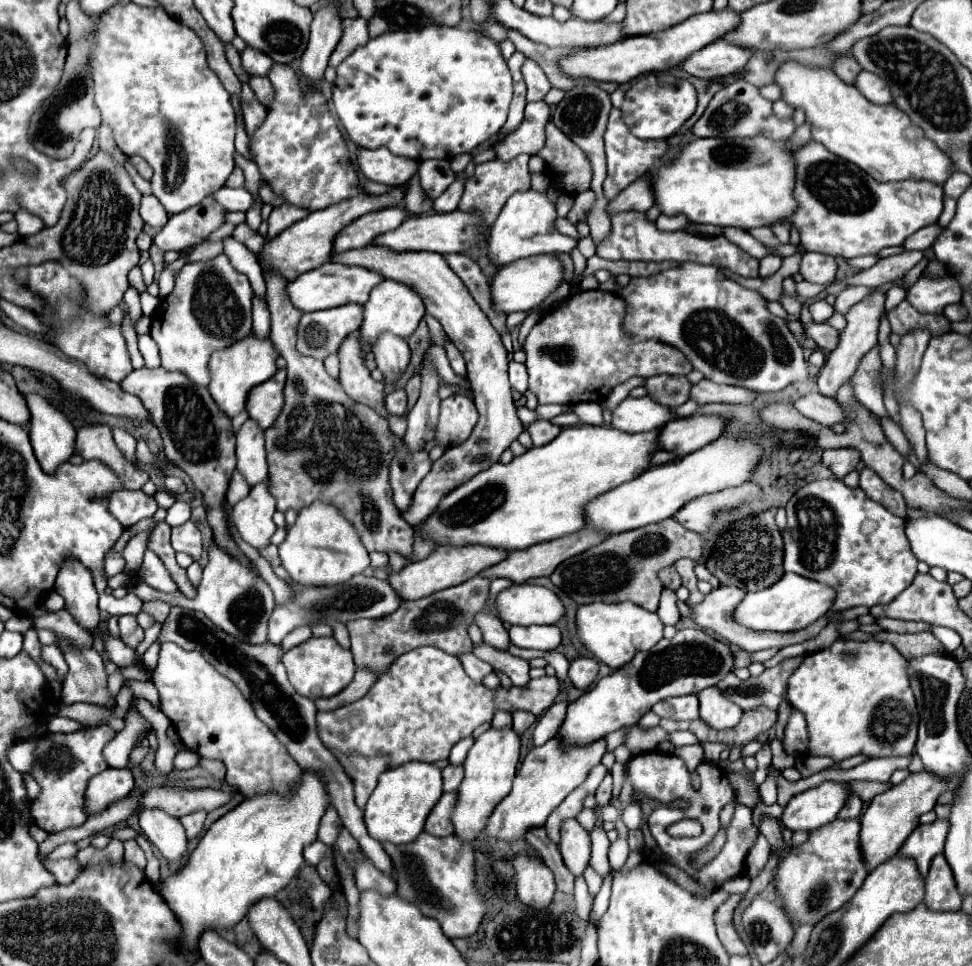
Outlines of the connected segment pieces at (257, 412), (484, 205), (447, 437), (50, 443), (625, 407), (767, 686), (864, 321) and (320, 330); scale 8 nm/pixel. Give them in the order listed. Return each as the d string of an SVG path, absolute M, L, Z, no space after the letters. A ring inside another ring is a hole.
M278 370L276 376L270 380L258 384L248 392L246 398L246 412L252 416L252 420L258 422L262 430L266 430L276 416L280 414L280 408L284 406L284 380L286 380L286 370Z
M520 154L518 158L510 160L510 162L502 162L498 158L490 160L490 162L484 162L484 164L478 164L476 166L476 172L472 178L466 180L464 184L464 194L460 198L460 204L458 208L464 210L464 212L472 212L472 210L478 210L484 224L490 226L496 216L500 214L502 206L506 204L506 200L518 192L518 190L524 190L530 186L530 172L528 172L528 158L526 154Z
M456 394L442 400L438 432L436 432L440 446L452 448L464 442L470 436L476 420L478 420L478 410L472 398Z
M38 394L26 396L30 412L32 412L32 428L30 442L34 454L44 472L54 474L56 468L70 460L76 444L76 430L68 422L68 418L58 412L52 404L48 404Z
M626 398L612 412L612 428L622 432L650 432L672 420L670 408L656 404L652 398Z
M804 656L786 658L778 666L764 670L762 676L748 680L738 680L736 674L730 672L724 680L720 680L718 688L724 692L724 696L728 696L728 700L736 702L742 710L756 708L760 704L776 710L782 698L786 698L788 678L802 664L802 660Z
M872 290L872 292L868 294L868 298L860 300L858 304L854 304L854 306L848 310L848 314L846 314L848 324L846 324L846 328L840 332L838 346L836 346L836 350L830 352L830 356L828 356L826 364L824 364L824 368L822 368L820 374L818 374L818 388L820 388L820 394L830 396L830 398L836 398L838 388L852 376L852 372L856 370L860 358L862 358L868 350L872 350L872 348L878 344L876 336L878 336L878 328L880 328L880 318L882 318L884 312L886 312L886 310L884 310L884 300L886 300L886 294L884 294L884 292Z
M346 304L344 308L330 308L328 312L304 314L298 326L296 350L320 360L334 354L342 340L360 328L362 310L360 304Z

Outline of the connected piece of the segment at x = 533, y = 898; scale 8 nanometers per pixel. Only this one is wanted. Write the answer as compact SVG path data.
M518 854L514 860L516 868L516 892L518 898L536 910L548 908L556 892L554 876L546 864L528 854Z

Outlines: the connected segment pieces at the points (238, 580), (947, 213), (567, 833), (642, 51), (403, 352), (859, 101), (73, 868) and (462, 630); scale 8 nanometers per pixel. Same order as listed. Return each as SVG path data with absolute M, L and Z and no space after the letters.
M216 544L210 550L210 560L208 566L204 568L204 576L202 576L202 584L200 590L196 594L196 598L188 599L180 591L173 594L165 594L153 589L140 578L133 578L128 590L134 593L143 602L162 600L171 606L179 606L182 608L192 608L192 610L200 610L204 612L220 630L224 630L226 634L248 642L248 644L264 644L268 642L268 620L270 614L274 610L274 596L270 586L266 584L264 578L260 578L258 574L250 572L248 568L244 568L242 564L236 564L232 560L232 556L228 556L222 548L218 548Z
M946 198L944 200L944 210L942 210L942 214L940 214L940 218L938 218L936 224L946 226L954 218L954 214L956 214L956 200L954 198Z
M566 820L562 824L560 852L568 870L574 876L582 876L590 860L590 834L578 824L578 820Z
M732 8L724 10L712 10L700 16L692 16L684 20L682 24L676 24L664 32L656 34L646 34L646 36L630 36L624 40L618 40L618 44L608 44L608 46L598 46L590 50L578 50L566 58L560 60L560 66L566 74L570 76L586 76L594 80L604 80L604 82L630 82L632 78L646 74L646 72L658 72L658 70L670 70L680 66L690 54L698 52L700 48L716 42L722 38L726 32L736 30L740 24L740 14L734 12Z
M392 334L380 336L380 340L376 344L378 346L372 348L372 352L376 356L376 366L384 374L384 382L392 384L408 368L410 348L408 348L406 340L400 340L398 336L392 336Z
M788 60L776 70L774 82L782 88L782 100L786 104L804 108L806 124L812 128L812 140L860 166L874 180L930 180L934 184L948 180L952 168L948 156L944 156L944 152L924 136L924 130L912 124L908 114L900 112L894 104L870 104L860 96L856 86L842 82L832 70L804 66L794 60Z
M42 858L42 864L44 868L48 868L48 872L54 874L58 884L70 884L80 872L80 862L76 858L62 858L62 860Z
M474 576L460 586L450 586L416 602L404 602L396 612L382 616L380 620L346 622L352 638L350 650L354 654L356 666L368 666L376 672L384 672L400 654L410 652L414 646L436 646L454 656L472 652L472 640L466 628L474 622L474 614L486 606L490 582L490 578Z

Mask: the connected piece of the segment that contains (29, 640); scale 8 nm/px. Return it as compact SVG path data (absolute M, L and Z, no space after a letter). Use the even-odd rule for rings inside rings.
M30 628L26 634L24 634L24 650L28 652L28 656L34 660L34 662L40 662L40 642L38 642L38 634L34 628Z

